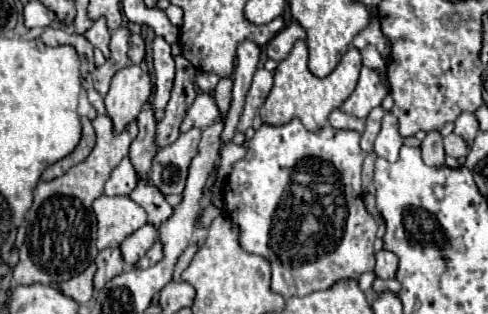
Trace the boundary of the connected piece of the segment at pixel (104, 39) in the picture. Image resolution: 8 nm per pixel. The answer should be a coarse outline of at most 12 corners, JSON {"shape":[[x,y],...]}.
{"shape":[[106,19],[94,21],[84,33],[94,47],[110,57],[110,31]]}

